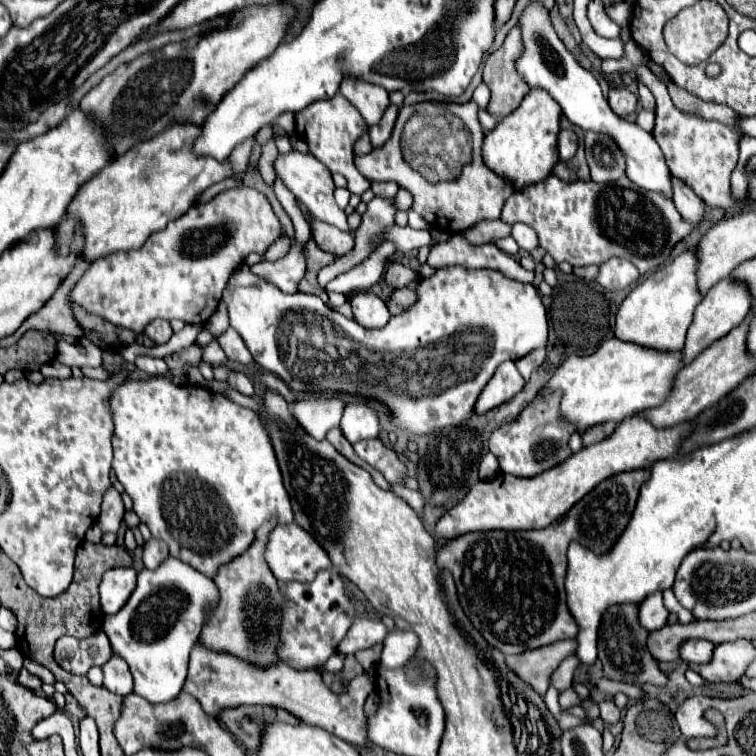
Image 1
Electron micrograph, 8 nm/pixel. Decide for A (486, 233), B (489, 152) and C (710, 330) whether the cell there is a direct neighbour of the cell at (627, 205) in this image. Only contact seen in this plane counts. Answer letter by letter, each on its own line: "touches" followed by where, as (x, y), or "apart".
A: touches (504, 222)
B: touches (534, 182)
C: apart

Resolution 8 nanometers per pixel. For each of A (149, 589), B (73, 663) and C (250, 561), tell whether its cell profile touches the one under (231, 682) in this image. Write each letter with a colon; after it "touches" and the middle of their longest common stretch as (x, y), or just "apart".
A: touches (187, 665)
B: apart
C: touches (236, 657)

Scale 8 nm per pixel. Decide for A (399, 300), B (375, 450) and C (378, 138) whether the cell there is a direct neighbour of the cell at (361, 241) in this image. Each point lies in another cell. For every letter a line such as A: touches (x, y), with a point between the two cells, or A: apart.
A: apart
B: apart
C: apart

